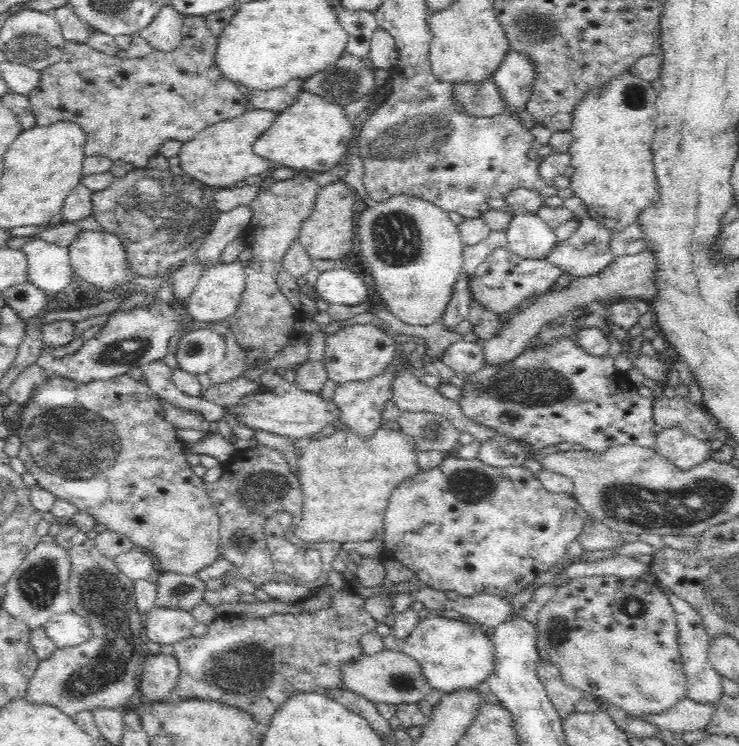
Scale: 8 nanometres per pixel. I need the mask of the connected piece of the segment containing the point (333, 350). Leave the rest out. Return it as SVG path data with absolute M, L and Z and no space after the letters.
M357 324L327 335L323 362L327 368L327 377L340 385L344 382L368 380L384 374L384 370L390 366L390 362L396 356L394 336L386 334L371 324Z

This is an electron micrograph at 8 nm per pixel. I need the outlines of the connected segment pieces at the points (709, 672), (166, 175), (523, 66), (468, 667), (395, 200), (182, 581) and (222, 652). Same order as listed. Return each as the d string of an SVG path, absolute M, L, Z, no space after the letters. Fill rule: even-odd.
M672 591L668 592L667 597L676 611L677 641L680 647L680 654L682 655L683 671L688 682L686 695L696 702L718 703L723 694L723 678L713 669L711 662L707 659L710 637L703 625L703 618L690 603L684 601L683 598L678 597Z
M132 167L122 178L115 178L106 190L93 192L92 215L104 232L120 238L128 255L128 264L134 273L154 278L162 272L173 270L170 275L172 276L185 262L193 259L196 246L200 246L200 238L205 238L217 218L218 210L213 204L214 194L213 187L198 180L192 181L186 174L176 175L169 169Z
M509 50L492 76L502 93L506 112L517 115L526 109L536 76L535 67L527 54Z
M437 614L421 619L397 649L414 657L420 663L429 686L441 693L484 685L495 665L494 643L481 627L470 625L466 620L454 620Z
M397 195L384 203L373 203L372 207L360 210L356 237L366 262L365 271L374 276L376 292L396 318L414 326L428 326L440 320L452 298L456 280L462 277L462 251L465 247L458 225L448 217L448 212L424 199Z
M163 572L157 579L154 606L180 608L190 612L204 602L206 584L196 575Z
M331 586L331 593L333 594L333 602L331 607L324 607L323 609L316 609L315 611L304 611L298 614L284 614L274 613L266 618L256 618L256 620L247 621L237 617L232 617L231 620L224 620L217 618L212 622L206 634L199 637L188 637L173 644L175 648L175 657L178 659L180 665L180 677L177 686L174 687L173 697L175 699L208 699L210 701L220 701L224 705L230 705L238 709L252 714L256 722L268 724L272 720L272 716L276 710L280 708L294 693L300 692L315 692L320 693L324 690L336 690L336 688L343 688L343 674L342 666L344 662L356 662L363 653L360 646L360 637L368 632L375 632L378 622L371 616L371 614L363 606L364 599L361 598L356 592L346 590L346 592L338 592L333 590Z

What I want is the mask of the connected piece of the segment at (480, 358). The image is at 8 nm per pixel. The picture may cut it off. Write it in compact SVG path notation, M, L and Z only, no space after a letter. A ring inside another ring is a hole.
M458 340L447 348L441 360L454 371L465 372L470 376L482 370L485 364L483 345L481 342Z

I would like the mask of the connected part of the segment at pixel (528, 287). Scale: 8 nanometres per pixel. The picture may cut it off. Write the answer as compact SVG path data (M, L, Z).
M498 247L480 263L469 277L469 287L478 303L500 316L516 308L524 299L539 296L549 290L564 271L544 259L525 259L506 247Z

